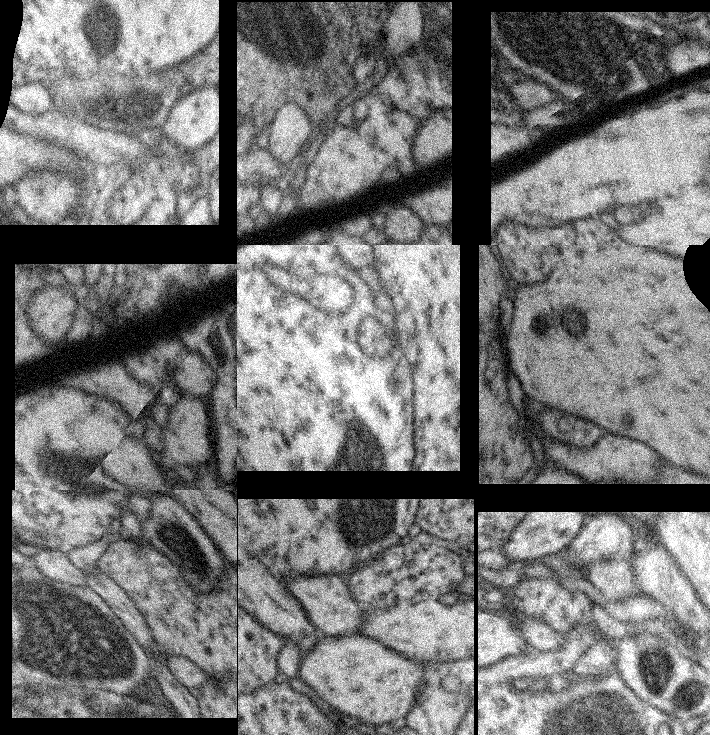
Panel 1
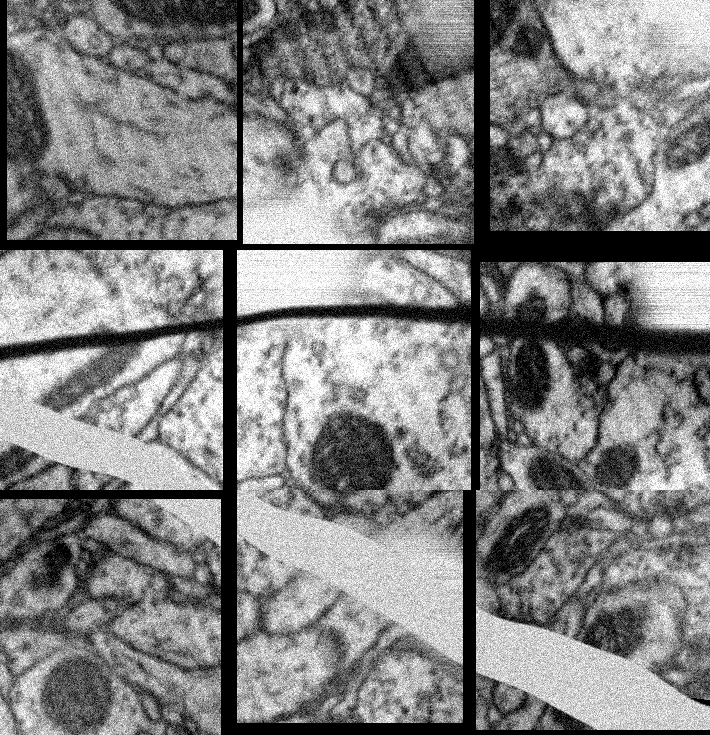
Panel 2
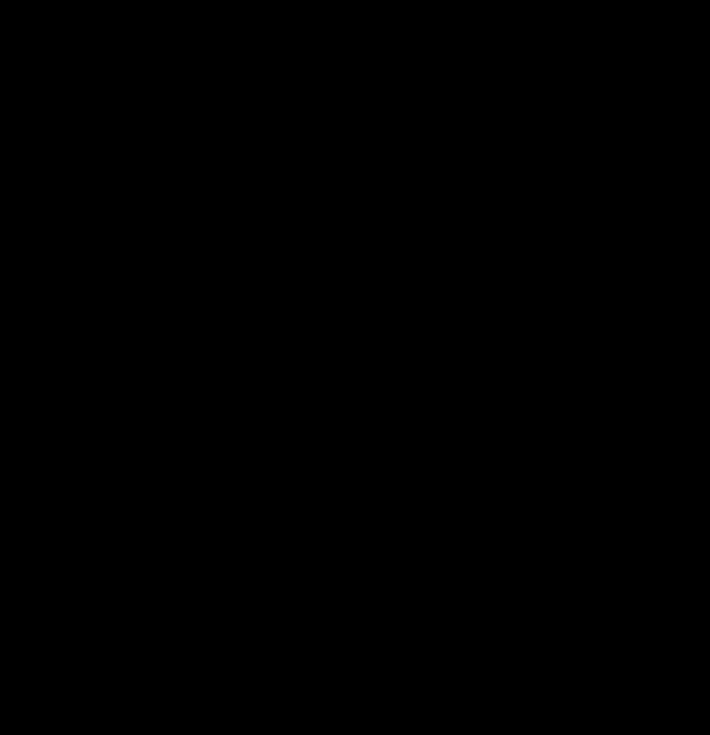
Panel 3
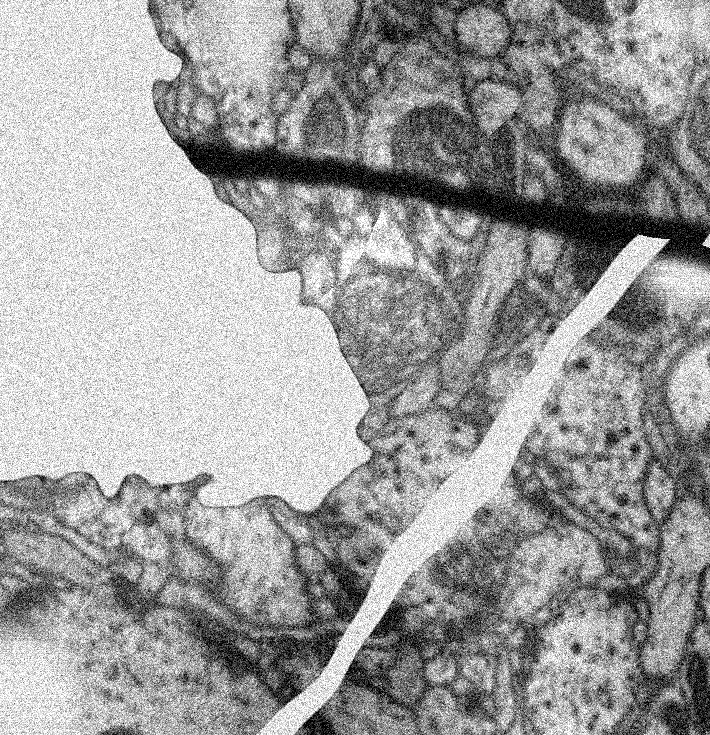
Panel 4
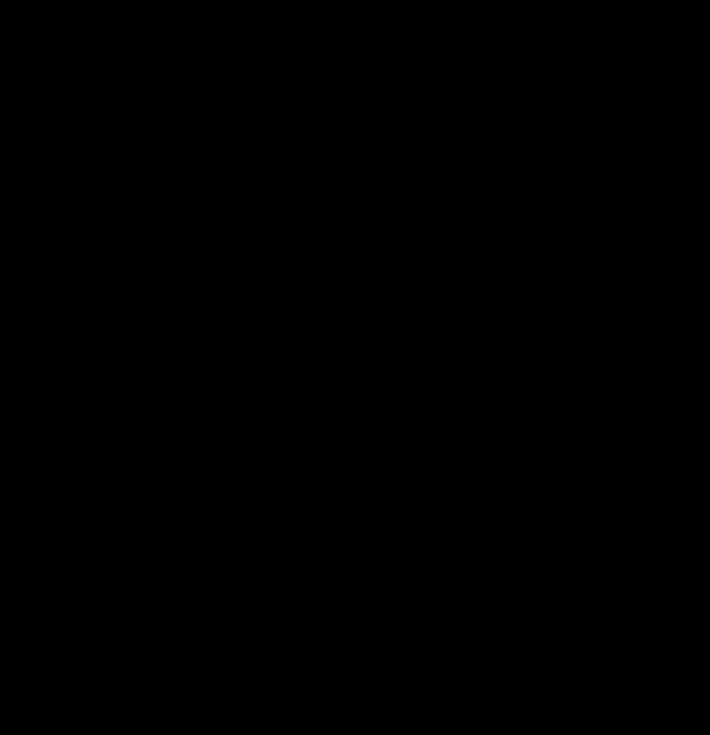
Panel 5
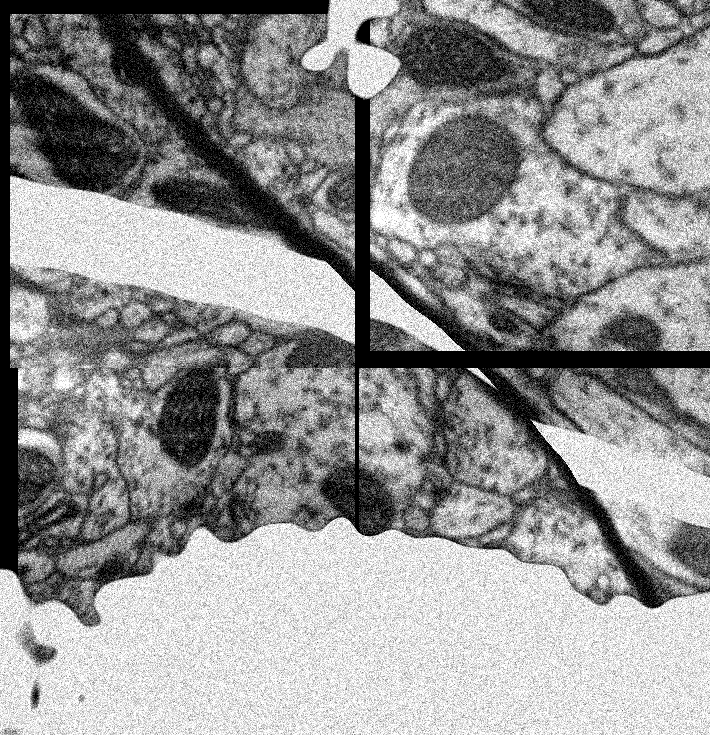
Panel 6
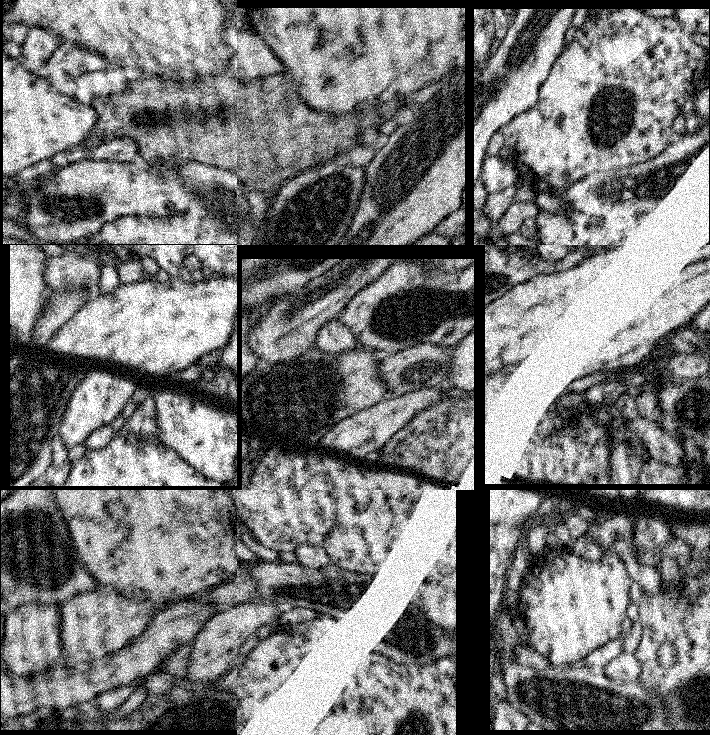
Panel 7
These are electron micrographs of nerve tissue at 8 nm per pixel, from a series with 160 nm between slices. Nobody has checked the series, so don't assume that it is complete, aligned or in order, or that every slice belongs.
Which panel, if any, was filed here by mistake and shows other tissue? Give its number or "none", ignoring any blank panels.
4

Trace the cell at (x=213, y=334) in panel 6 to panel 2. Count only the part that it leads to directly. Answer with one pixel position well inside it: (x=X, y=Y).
(x=454, y=275)

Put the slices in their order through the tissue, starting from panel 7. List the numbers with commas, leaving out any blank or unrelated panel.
7, 6, 2, 1

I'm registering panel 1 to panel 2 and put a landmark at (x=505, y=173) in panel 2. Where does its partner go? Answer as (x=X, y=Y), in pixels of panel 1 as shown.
(x=250, y=211)

